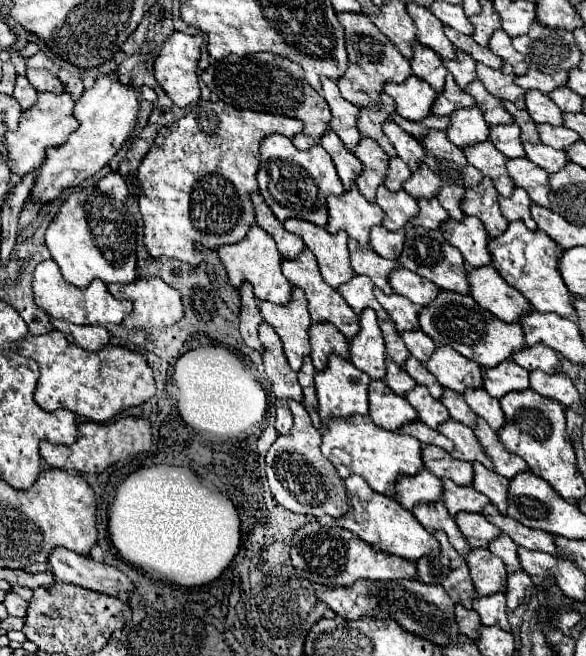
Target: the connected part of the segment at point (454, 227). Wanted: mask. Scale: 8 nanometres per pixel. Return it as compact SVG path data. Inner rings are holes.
M463 216L463 220L445 220L441 222L439 230L443 232L445 240L455 246L465 262L469 262L473 268L491 264L491 254L487 252L487 240L485 228L481 226L481 220L473 216Z

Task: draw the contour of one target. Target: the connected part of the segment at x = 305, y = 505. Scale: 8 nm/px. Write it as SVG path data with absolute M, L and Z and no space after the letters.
M291 400L289 408L293 412L293 428L287 436L279 436L267 452L267 480L275 500L291 512L339 518L347 510L347 492L343 480L339 478L333 464L321 454L321 432L311 424L311 418L301 402Z

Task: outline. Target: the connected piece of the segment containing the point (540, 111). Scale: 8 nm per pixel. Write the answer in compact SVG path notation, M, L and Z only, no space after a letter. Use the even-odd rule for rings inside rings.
M527 90L525 110L537 124L547 122L551 126L563 126L563 114L561 114L561 110L557 110L557 104L549 96L545 96L537 90Z

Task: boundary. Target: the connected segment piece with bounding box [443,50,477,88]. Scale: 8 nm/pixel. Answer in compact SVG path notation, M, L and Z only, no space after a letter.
M455 50L455 58L453 60L443 60L445 68L453 74L457 86L467 86L471 80L475 80L475 60L469 58L469 54Z

